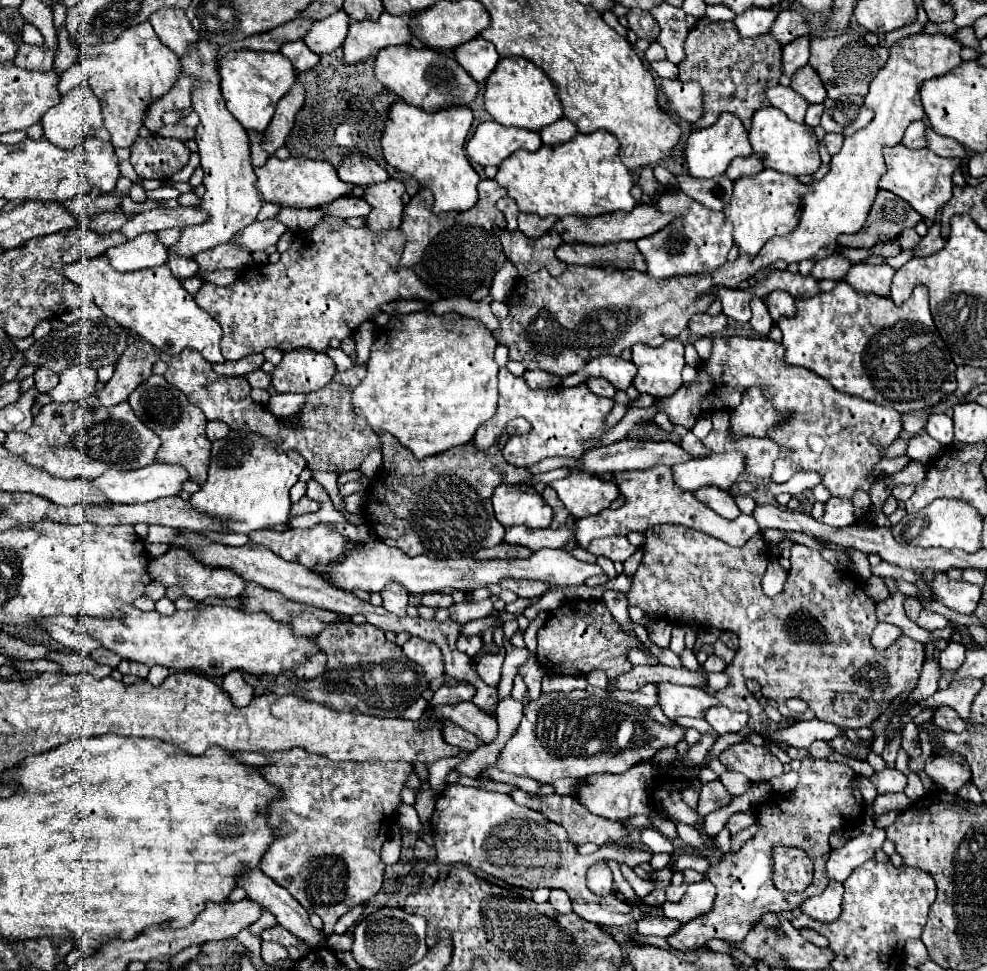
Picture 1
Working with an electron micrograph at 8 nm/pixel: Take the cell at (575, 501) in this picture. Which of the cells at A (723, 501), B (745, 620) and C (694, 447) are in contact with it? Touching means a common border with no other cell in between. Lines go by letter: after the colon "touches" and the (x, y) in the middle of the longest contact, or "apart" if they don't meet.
A: apart
B: apart
C: apart

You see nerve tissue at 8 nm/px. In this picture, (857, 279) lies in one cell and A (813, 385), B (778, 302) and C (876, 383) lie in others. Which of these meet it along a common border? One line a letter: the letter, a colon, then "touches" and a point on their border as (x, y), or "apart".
A: apart
B: apart
C: touches (864, 292)

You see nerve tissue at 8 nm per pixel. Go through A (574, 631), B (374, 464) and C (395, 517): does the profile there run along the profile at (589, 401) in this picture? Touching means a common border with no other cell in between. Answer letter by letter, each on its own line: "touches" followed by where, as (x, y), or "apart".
A: apart
B: apart
C: touches (509, 462)

